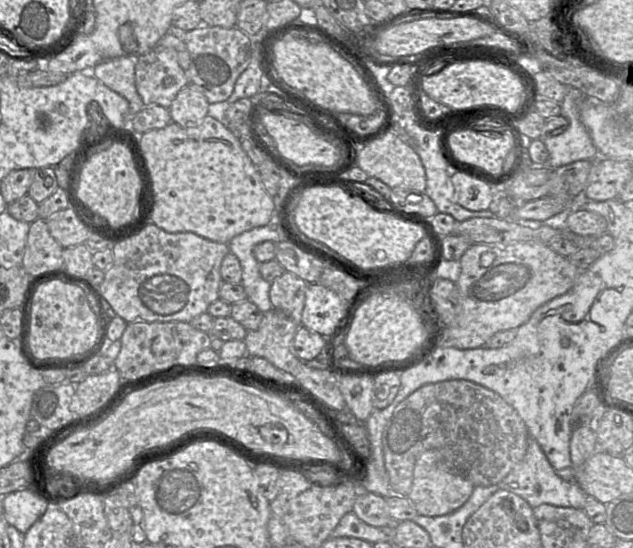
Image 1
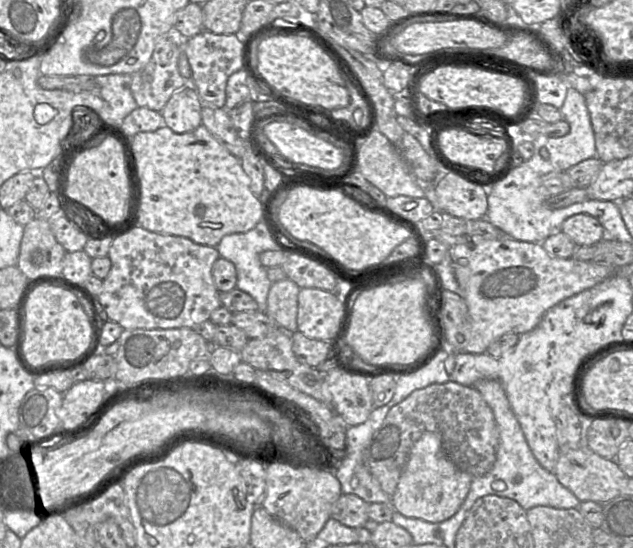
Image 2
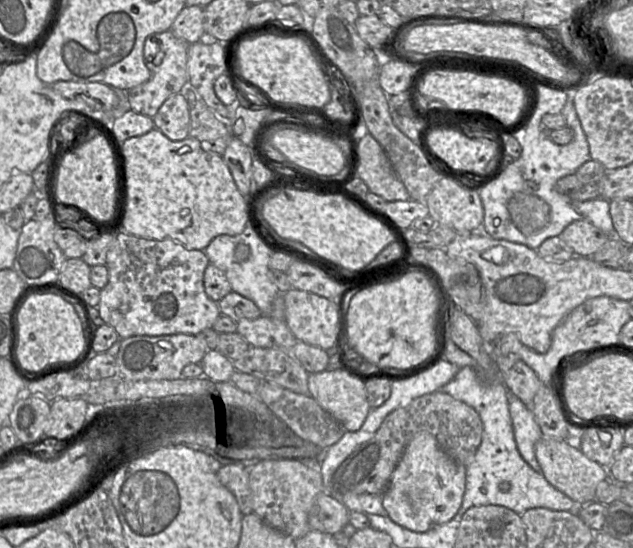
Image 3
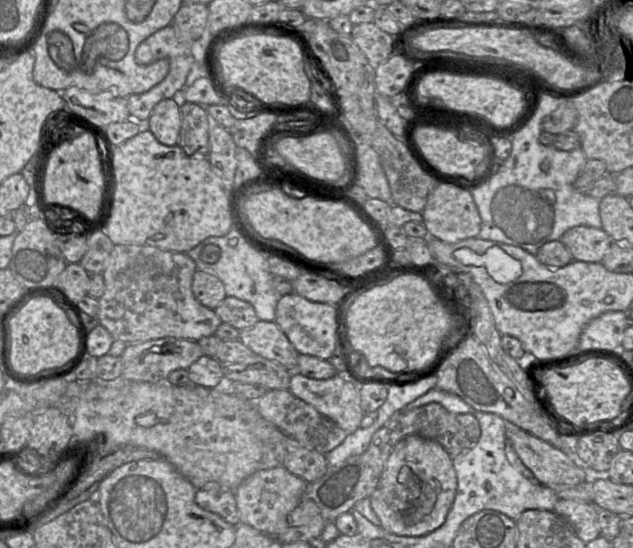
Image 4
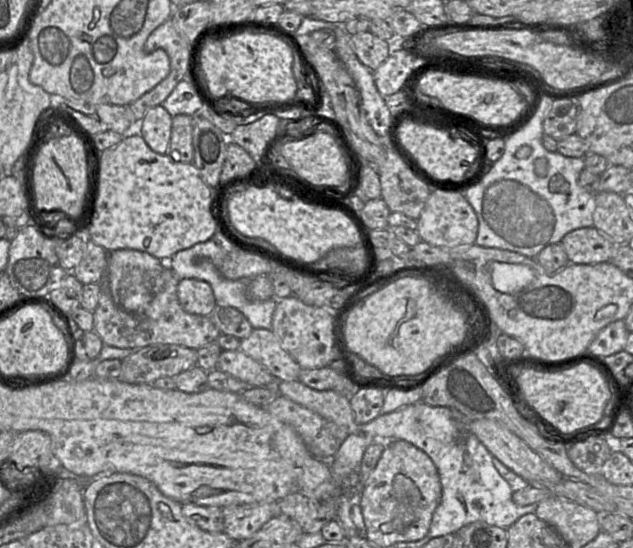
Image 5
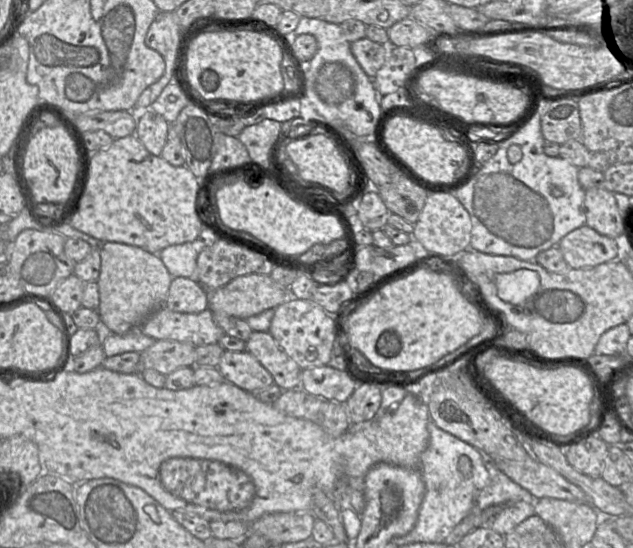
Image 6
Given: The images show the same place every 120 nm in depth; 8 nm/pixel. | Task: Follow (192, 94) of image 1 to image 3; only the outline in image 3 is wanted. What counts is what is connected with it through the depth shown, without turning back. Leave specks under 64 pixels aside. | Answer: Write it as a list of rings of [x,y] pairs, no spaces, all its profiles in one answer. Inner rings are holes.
[[[182,93],[171,95],[153,117],[154,127],[172,141],[189,136],[190,112],[188,102]]]

